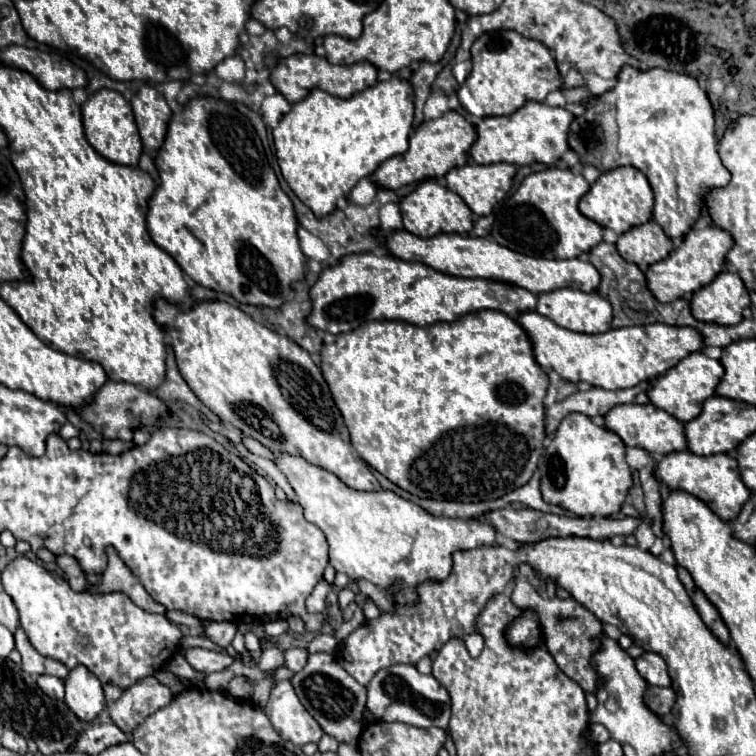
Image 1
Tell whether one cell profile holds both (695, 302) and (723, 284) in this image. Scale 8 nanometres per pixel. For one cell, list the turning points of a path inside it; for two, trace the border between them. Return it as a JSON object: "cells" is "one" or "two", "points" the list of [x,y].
{"cells":"one","points":[[702,296],[710,301]]}

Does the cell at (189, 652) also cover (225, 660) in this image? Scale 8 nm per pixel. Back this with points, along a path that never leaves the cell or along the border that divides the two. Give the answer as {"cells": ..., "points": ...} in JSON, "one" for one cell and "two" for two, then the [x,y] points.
{"cells":"one","points":[[207,657]]}

